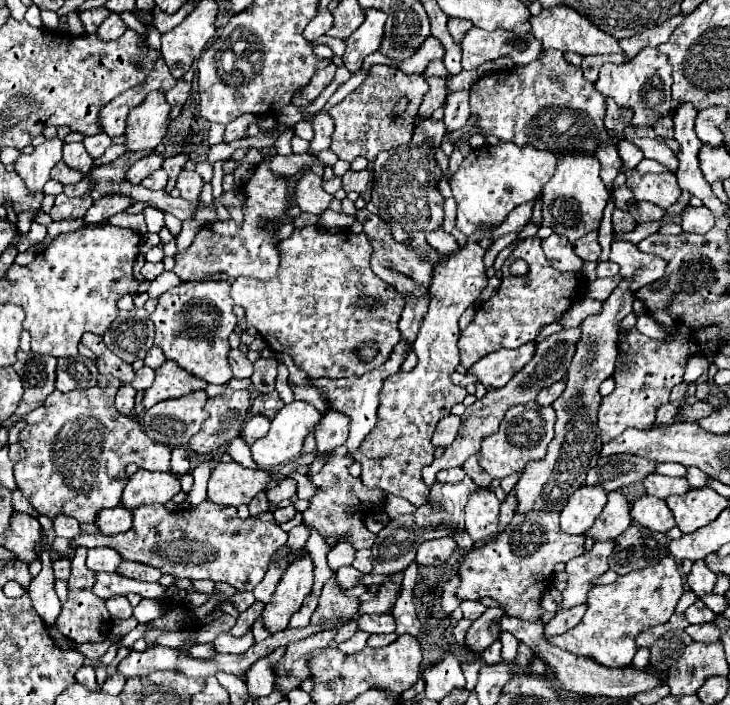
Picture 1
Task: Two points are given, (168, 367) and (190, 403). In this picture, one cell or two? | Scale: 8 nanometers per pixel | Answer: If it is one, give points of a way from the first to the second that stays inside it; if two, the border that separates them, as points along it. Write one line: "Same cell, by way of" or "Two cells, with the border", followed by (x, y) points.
Two cells, with the border (146, 409), (163, 400), (180, 398), (194, 391), (205, 391)

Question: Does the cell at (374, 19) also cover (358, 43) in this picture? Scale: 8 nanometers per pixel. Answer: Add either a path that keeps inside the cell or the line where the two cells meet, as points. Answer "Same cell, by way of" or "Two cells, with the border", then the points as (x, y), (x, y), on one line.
Same cell, by way of (359, 43)

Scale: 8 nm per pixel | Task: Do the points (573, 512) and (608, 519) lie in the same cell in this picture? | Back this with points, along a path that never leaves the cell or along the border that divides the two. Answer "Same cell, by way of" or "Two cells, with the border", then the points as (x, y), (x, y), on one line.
Two cells, with the border (586, 535), (591, 526), (594, 526), (599, 514), (603, 512), (603, 508), (607, 505), (608, 493)

